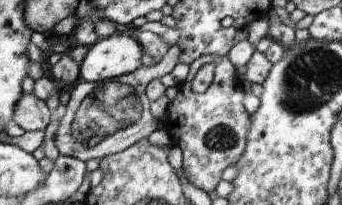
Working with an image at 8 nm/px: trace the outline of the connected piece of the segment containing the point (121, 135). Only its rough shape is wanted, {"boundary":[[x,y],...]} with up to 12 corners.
{"boundary":[[179,62],[99,83],[77,81],[55,133],[86,162],[159,131],[146,87]]}

